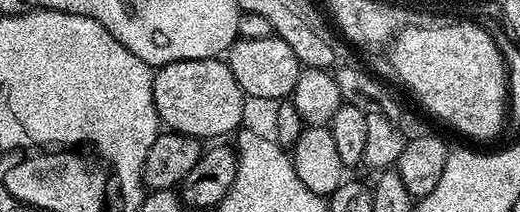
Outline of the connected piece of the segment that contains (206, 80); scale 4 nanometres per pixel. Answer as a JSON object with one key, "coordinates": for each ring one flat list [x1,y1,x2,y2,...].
{"coordinates":[[224,58,188,59,175,61,156,68,153,73,153,100,157,116,168,130,178,131,180,135,190,135,202,141,217,141,220,135,232,136,242,126,243,107,246,95,239,89,239,81,231,73]]}

